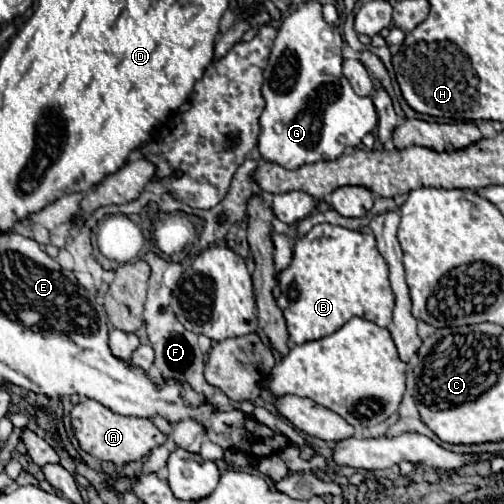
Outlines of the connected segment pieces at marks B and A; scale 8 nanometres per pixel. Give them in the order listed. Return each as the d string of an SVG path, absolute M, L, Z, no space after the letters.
M315 225L293 249L291 265L279 275L279 309L287 321L289 339L297 345L327 337L351 317L363 317L387 327L391 323L393 293L373 233L359 233L339 225Z
M83 399L81 403L77 403L73 407L71 427L73 427L73 433L79 441L79 447L83 451L87 451L93 457L111 461L119 467L125 465L125 463L131 463L131 461L139 461L153 447L157 447L165 441L165 435L149 419L117 415L111 409L107 409L105 405L93 401L93 399Z

